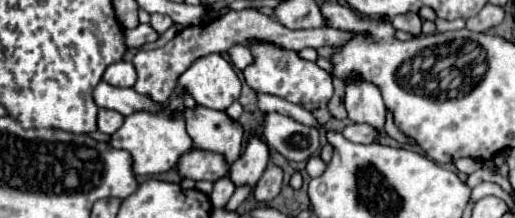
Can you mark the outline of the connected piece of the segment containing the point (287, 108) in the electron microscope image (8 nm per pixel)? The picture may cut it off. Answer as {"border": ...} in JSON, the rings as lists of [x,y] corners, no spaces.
{"border":[[[259,93],[257,95],[257,107],[265,113],[269,111],[275,111],[275,113],[281,113],[281,115],[289,115],[293,117],[295,121],[301,121],[303,125],[317,125],[315,117],[311,115],[311,111],[307,109],[301,109],[301,105],[295,105],[295,103],[289,103],[281,97],[275,97],[275,95],[265,95],[265,93]]]}

